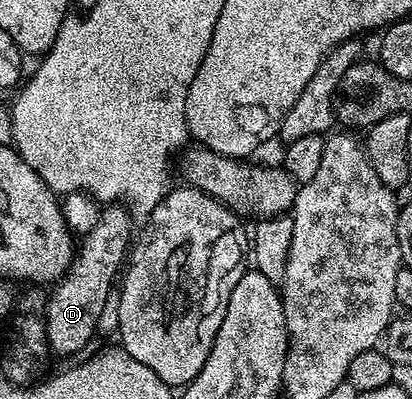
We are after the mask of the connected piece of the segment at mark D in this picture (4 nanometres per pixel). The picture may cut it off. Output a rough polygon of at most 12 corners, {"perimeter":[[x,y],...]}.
{"perimeter":[[101,207],[46,298],[46,343],[93,340],[132,249],[127,207]]}

